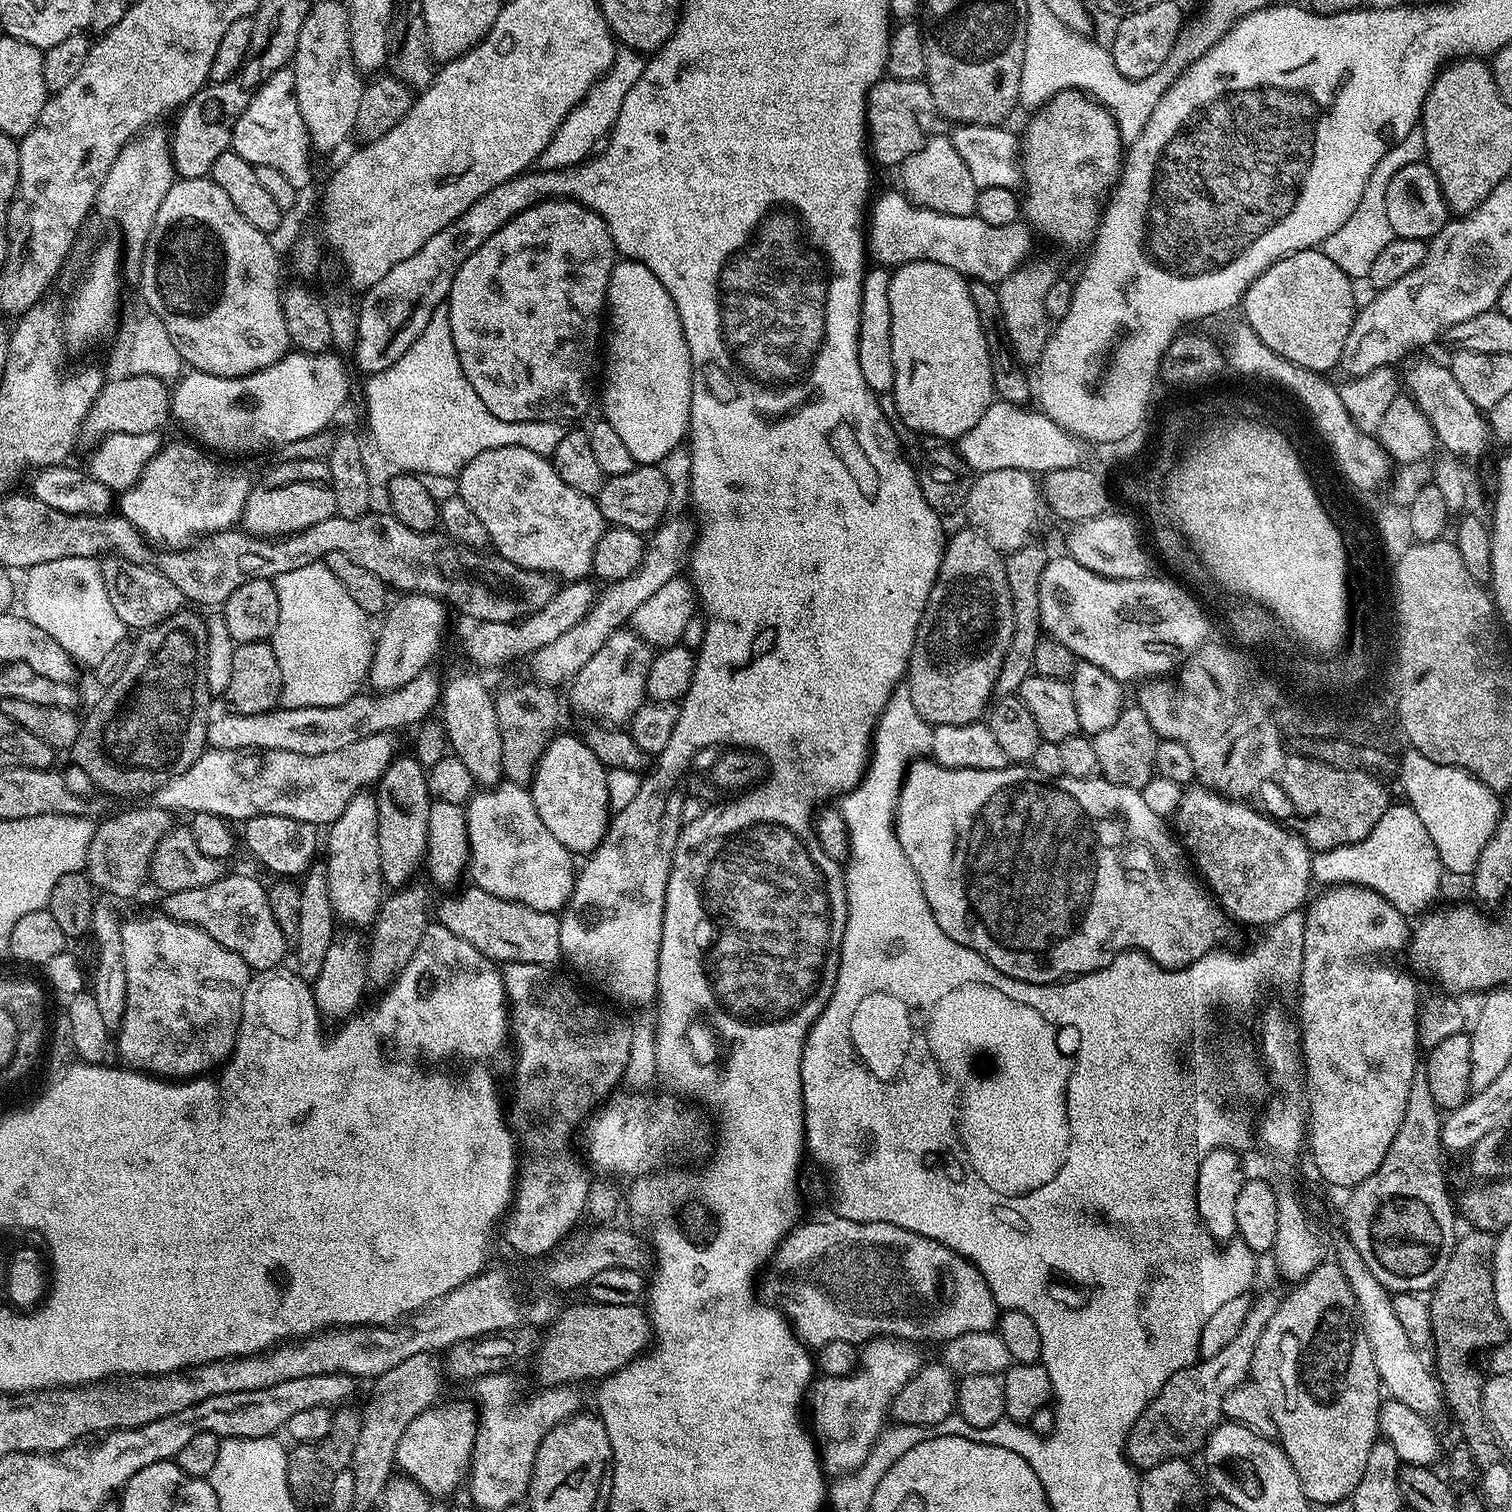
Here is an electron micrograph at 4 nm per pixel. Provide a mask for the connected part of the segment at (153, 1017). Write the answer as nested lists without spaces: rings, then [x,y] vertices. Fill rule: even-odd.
[[[157,914],[157,916],[140,916],[137,920],[125,919],[121,923],[120,929],[122,930],[122,958],[126,958],[126,1010],[122,1014],[122,1022],[120,1023],[118,1029],[118,1035],[120,1037],[115,1037],[114,1048],[120,1051],[120,1056],[125,1065],[130,1068],[135,1068],[137,1072],[146,1072],[149,1074],[155,1074],[161,1078],[191,1078],[193,1076],[202,1076],[211,1073],[213,1070],[220,1067],[221,1064],[225,1063],[231,1057],[232,1050],[236,1046],[236,1034],[240,1030],[240,1015],[242,1014],[242,998],[246,994],[246,986],[248,985],[250,979],[250,969],[246,961],[242,958],[238,958],[238,954],[234,954],[234,950],[226,950],[218,942],[214,942],[214,938],[210,938],[210,934],[206,934],[202,930],[198,930],[194,926],[189,924],[183,924],[177,920],[171,920],[168,916],[163,914]]]

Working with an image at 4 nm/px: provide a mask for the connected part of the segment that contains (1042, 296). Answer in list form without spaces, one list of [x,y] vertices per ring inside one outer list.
[[[1025,263],[1016,269],[1014,274],[1010,274],[998,285],[998,302],[1002,306],[1000,317],[1004,320],[1004,335],[1008,337],[1008,342],[1012,346],[1012,351],[1016,353],[1017,360],[1025,366],[1032,366],[1037,363],[1046,346],[1050,335],[1050,321],[1046,314],[1046,293],[1050,291],[1050,286],[1058,279],[1058,272],[1055,272],[1048,264]]]

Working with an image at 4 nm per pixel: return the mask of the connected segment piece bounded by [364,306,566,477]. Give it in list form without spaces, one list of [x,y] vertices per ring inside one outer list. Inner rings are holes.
[[[444,306],[434,310],[426,330],[422,330],[422,334],[410,346],[410,350],[398,358],[398,362],[386,370],[371,373],[367,380],[364,400],[368,403],[368,428],[372,431],[372,440],[378,447],[384,448],[389,462],[396,470],[408,474],[455,477],[464,469],[466,462],[470,462],[470,458],[478,458],[478,454],[486,450],[498,450],[502,446],[522,446],[526,450],[534,450],[534,454],[551,458],[566,431],[565,425],[558,420],[502,422],[502,418],[494,418],[494,414],[482,406],[482,398],[474,394],[474,386],[470,386],[458,362],[454,338],[450,334],[448,309]]]

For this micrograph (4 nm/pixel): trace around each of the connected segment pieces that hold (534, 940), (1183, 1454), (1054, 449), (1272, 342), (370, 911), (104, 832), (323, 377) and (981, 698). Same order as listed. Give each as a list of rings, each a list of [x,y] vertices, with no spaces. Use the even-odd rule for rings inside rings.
[[[475,886],[467,887],[461,892],[453,891],[453,896],[446,897],[437,908],[435,905],[435,923],[446,926],[450,934],[458,934],[458,938],[470,942],[470,946],[477,948],[486,959],[493,962],[530,962],[549,966],[560,964],[560,916],[557,913],[534,910],[534,906],[486,894],[486,890]]]
[[[1264,1292],[1260,1297],[1257,1295],[1246,1314],[1246,1322],[1242,1322],[1242,1330],[1238,1330],[1238,1334],[1234,1334],[1234,1338],[1222,1346],[1222,1351],[1214,1354],[1214,1358],[1200,1360],[1189,1368],[1178,1370],[1169,1378],[1166,1386],[1158,1390],[1124,1441],[1128,1461],[1137,1470],[1153,1468],[1158,1466],[1158,1462],[1188,1458],[1191,1452],[1199,1453],[1203,1449],[1204,1441],[1221,1423],[1224,1415],[1222,1398],[1229,1390],[1249,1379],[1254,1346],[1258,1346],[1258,1338],[1262,1338],[1266,1322],[1274,1318],[1274,1310],[1278,1310],[1281,1299],[1281,1293],[1276,1292]]]
[[[999,398],[978,418],[970,431],[959,437],[958,451],[973,473],[990,470],[1022,470],[1043,474],[1054,470],[1078,468],[1085,463],[1085,441],[1058,426],[1043,411],[1031,412],[1031,407],[1011,404]]]
[[[1307,248],[1301,252],[1292,252],[1286,258],[1282,258],[1278,262],[1271,264],[1271,266],[1244,291],[1242,301],[1242,309],[1244,308],[1243,319],[1251,326],[1252,333],[1266,346],[1270,346],[1270,350],[1274,350],[1274,354],[1278,354],[1298,366],[1306,366],[1306,370],[1314,370],[1321,374],[1328,374],[1331,373],[1331,368],[1335,369],[1340,363],[1340,359],[1342,358],[1342,346],[1346,342],[1346,334],[1350,334],[1350,326],[1354,322],[1358,311],[1356,296],[1352,293],[1352,284],[1354,284],[1353,277],[1347,276],[1342,270],[1338,270],[1338,266],[1334,266],[1334,262],[1330,262],[1330,258],[1326,258],[1326,254],[1323,250]]]
[[[361,790],[346,802],[342,814],[327,829],[328,832],[328,885],[330,902],[337,917],[348,924],[371,925],[380,903],[386,895],[386,885],[380,873],[378,854],[378,806],[371,791]]]
[[[149,806],[128,808],[109,820],[99,821],[94,838],[90,838],[84,863],[88,879],[101,893],[109,892],[104,893],[109,897],[138,895],[140,887],[149,883],[152,855],[158,842],[174,827],[172,816],[169,809]]]
[[[292,350],[278,362],[245,376],[222,378],[188,370],[171,389],[170,416],[189,432],[187,435],[197,445],[228,458],[260,452],[267,444],[283,446],[298,442],[298,438],[310,438],[310,434],[325,431],[343,406],[348,396],[344,362],[345,357],[332,350],[314,353]]]
[[[964,526],[961,532],[947,537],[944,556],[940,559],[940,569],[928,595],[924,616],[920,619],[906,673],[910,702],[914,702],[914,710],[918,710],[918,714],[922,714],[924,721],[930,725],[975,724],[985,715],[993,699],[998,670],[1002,670],[1002,662],[1014,634],[1010,586],[1006,582],[1004,561],[1002,553],[982,532],[971,526]]]

